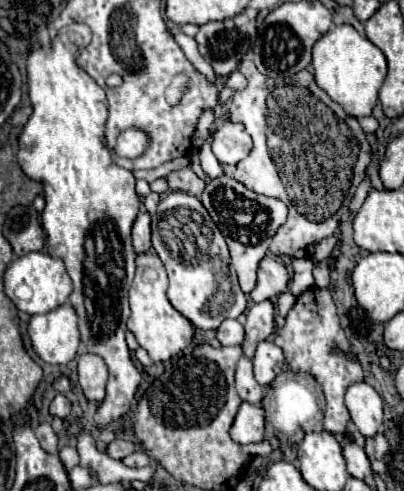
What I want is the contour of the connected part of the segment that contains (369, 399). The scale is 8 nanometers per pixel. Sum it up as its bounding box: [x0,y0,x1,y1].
[346,383,382,437]

